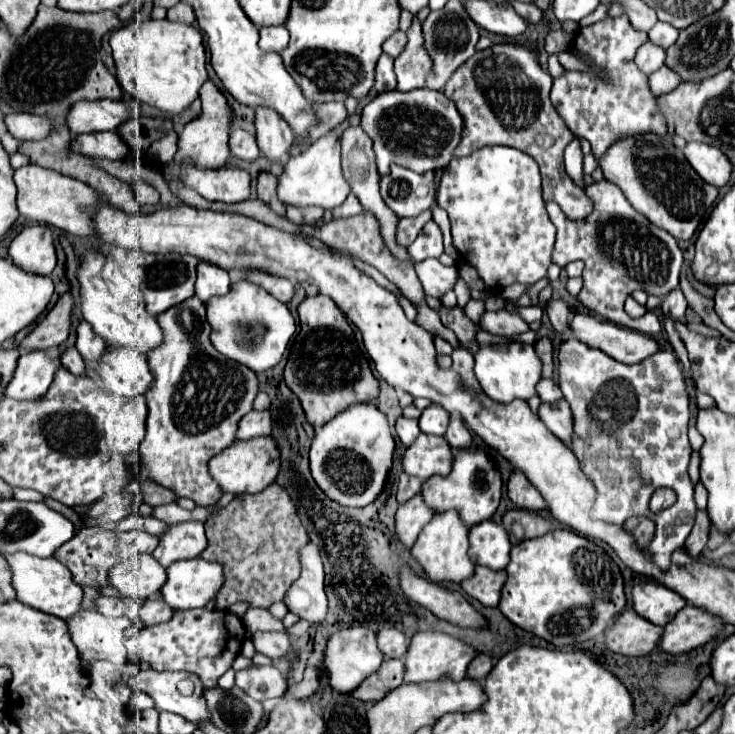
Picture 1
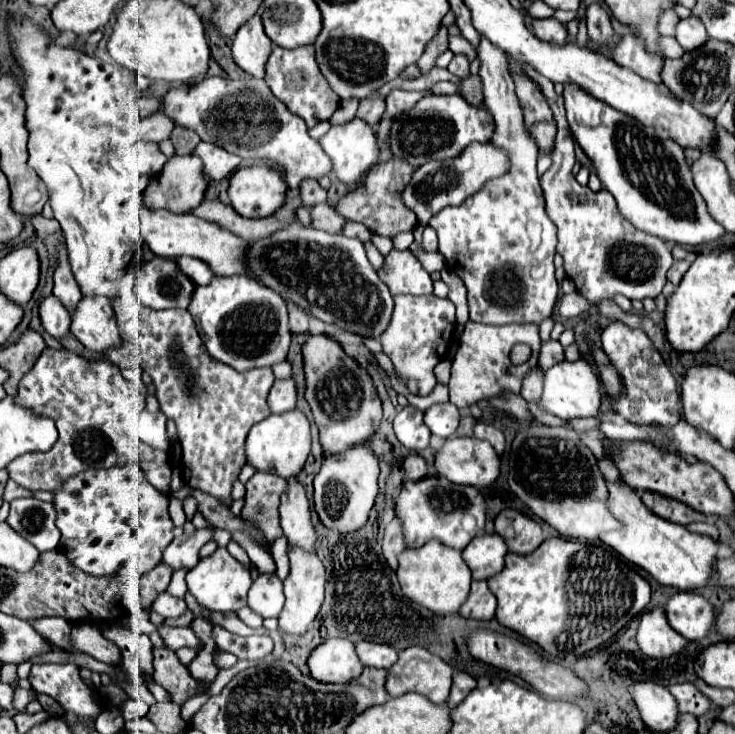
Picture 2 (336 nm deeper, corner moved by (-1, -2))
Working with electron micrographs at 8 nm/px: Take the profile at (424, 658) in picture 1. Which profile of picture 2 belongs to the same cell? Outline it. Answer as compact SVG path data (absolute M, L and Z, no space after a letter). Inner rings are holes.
M409 647L403 649L399 653L397 663L387 671L387 681L385 681L385 689L391 697L399 697L405 693L419 693L425 695L429 701L441 705L447 701L449 697L449 689L451 689L451 677L453 677L453 669L441 661L439 657L431 655L427 649L423 647Z

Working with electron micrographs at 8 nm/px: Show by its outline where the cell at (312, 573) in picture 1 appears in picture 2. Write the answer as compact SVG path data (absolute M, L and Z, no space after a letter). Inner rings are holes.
M297 477L287 479L287 483L289 489L285 491L285 495L281 495L279 507L279 523L283 535L293 545L299 545L303 549L315 549L317 535L311 525L311 511L305 497L305 487L297 481Z

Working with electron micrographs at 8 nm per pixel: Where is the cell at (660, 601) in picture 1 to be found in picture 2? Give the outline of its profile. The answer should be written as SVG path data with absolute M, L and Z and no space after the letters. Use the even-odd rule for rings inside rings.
M677 593L667 601L669 625L689 641L703 639L715 625L713 605L697 593Z

